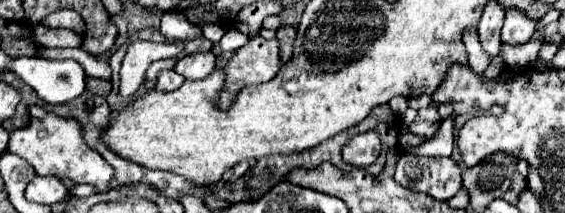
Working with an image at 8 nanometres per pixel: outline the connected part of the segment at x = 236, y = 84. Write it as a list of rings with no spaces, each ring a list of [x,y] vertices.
[[[251,37],[245,47],[233,53],[233,57],[223,67],[225,73],[225,85],[219,93],[217,107],[229,109],[233,97],[247,87],[271,81],[281,67],[279,59],[279,45],[277,39],[263,39],[263,37]]]

